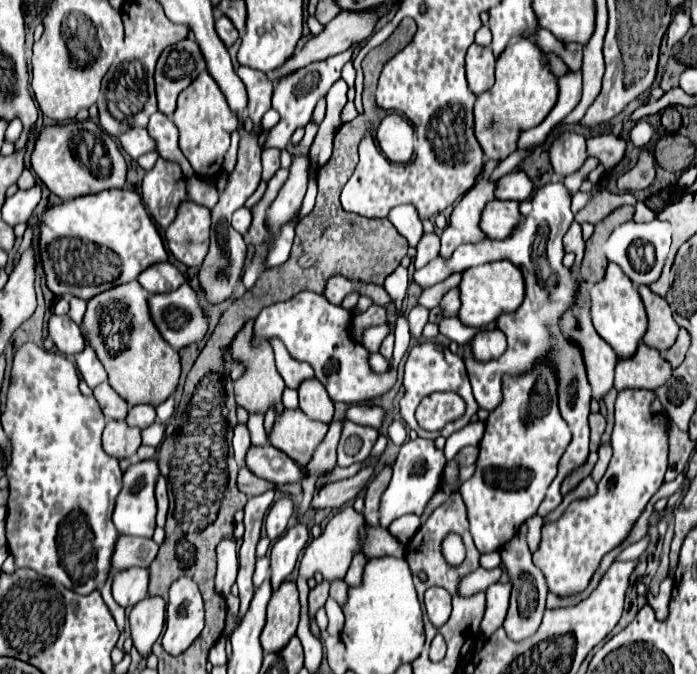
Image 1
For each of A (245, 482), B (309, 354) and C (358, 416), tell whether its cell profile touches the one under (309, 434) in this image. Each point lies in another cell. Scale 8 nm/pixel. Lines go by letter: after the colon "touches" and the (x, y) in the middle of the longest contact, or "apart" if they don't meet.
A: apart
B: apart
C: apart

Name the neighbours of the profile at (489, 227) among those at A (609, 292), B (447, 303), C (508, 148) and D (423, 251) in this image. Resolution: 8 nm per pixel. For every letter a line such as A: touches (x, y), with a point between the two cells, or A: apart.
A: apart
B: apart
C: apart
D: apart

